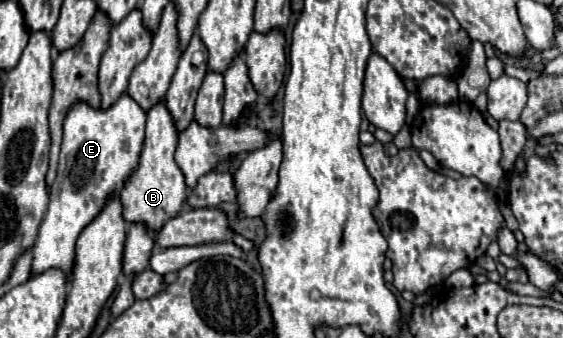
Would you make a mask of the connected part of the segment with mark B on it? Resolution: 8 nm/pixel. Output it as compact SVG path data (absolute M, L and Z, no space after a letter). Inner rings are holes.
M159 102L155 108L147 112L147 128L145 128L145 146L139 158L139 168L133 172L129 182L121 192L121 206L123 206L123 220L125 222L143 222L149 232L157 234L163 224L181 214L187 186L183 172L173 160L177 146L177 132L175 124L171 124L171 114L167 112L165 104Z

